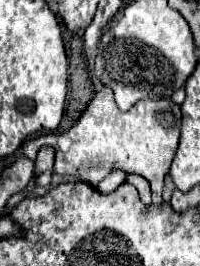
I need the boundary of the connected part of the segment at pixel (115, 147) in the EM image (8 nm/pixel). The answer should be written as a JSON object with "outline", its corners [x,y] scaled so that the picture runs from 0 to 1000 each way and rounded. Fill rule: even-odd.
{"outline":[[[505,327],[405,425],[395,455],[335,500],[225,508],[195,530],[255,530],[275,553],[275,650],[375,665],[385,680],[485,703],[565,635],[675,650],[755,688],[760,763],[815,767],[825,658],[895,553],[905,395],[855,372],[685,380],[645,417],[605,417],[545,327]]]}

